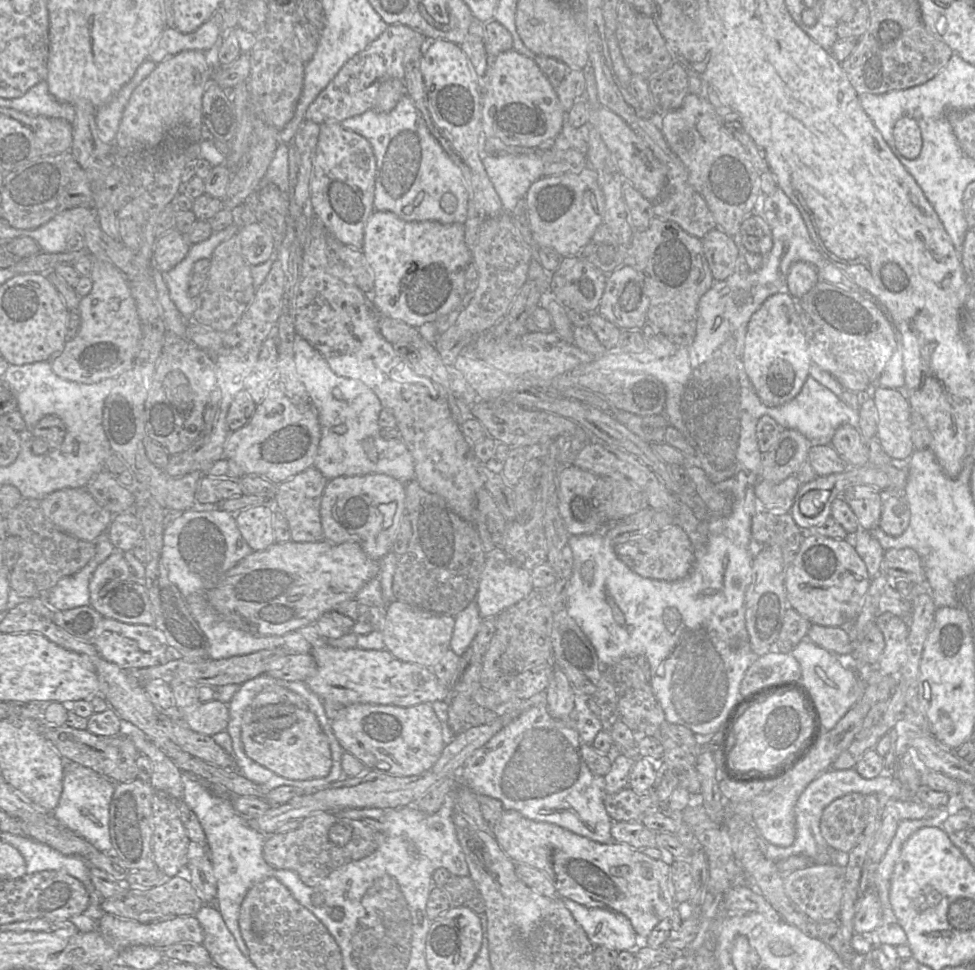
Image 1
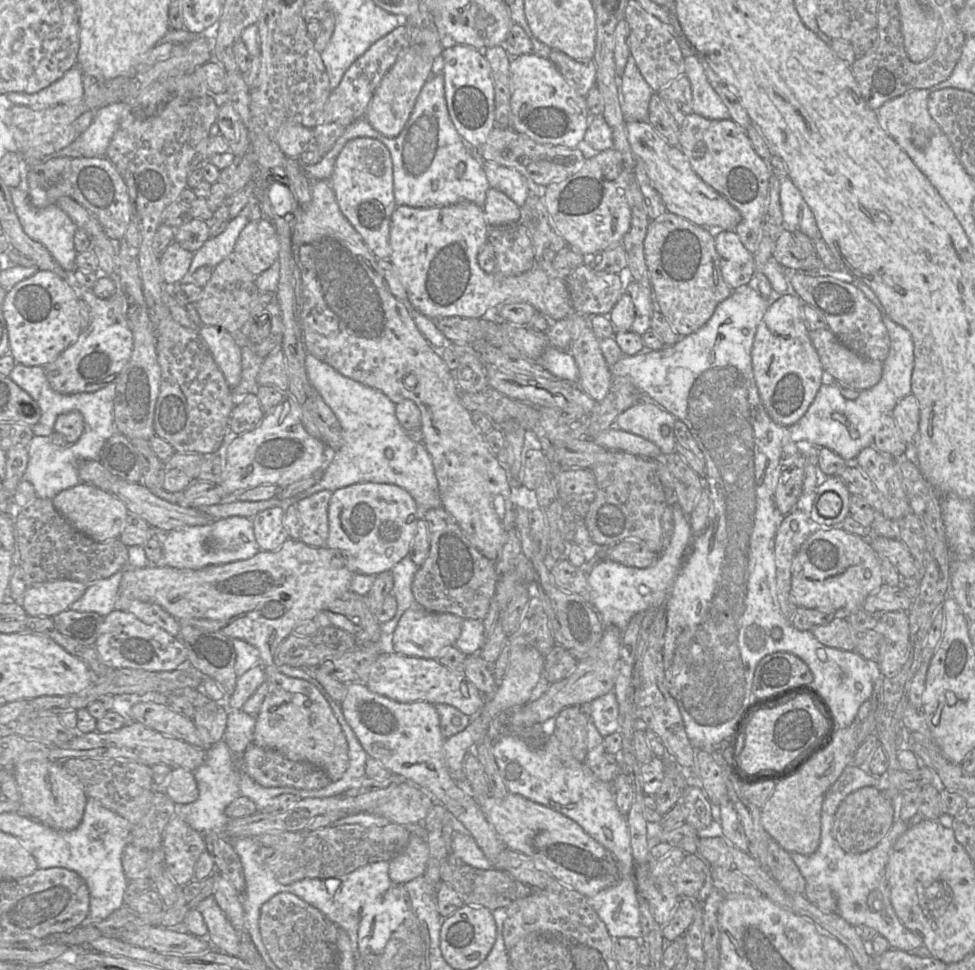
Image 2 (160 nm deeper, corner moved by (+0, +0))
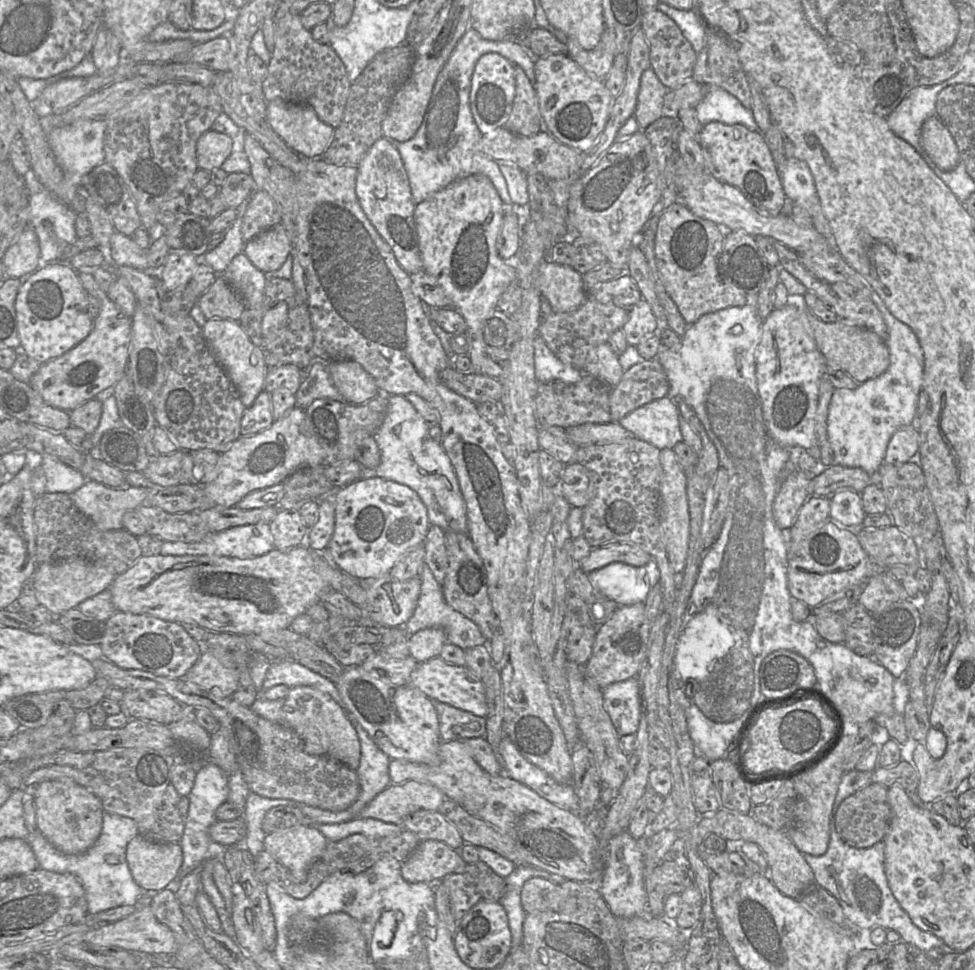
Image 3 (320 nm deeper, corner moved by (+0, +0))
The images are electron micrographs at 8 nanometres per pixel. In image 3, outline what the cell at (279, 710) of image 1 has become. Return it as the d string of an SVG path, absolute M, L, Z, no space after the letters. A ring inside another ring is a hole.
M309 686L290 688L284 699L283 723L293 729L303 740L306 753L330 755L352 770L358 768L361 746L357 732L342 708L329 694Z

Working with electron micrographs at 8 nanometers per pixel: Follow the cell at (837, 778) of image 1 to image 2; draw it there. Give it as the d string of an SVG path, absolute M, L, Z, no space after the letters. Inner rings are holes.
M846 766L838 779L832 784L824 796L820 818L820 843L817 850L809 855L802 855L792 852L790 853L790 857L797 865L807 884L823 885L830 888L837 899L837 913L850 925L858 929L864 926L876 929L878 934L883 936L888 941L890 948L909 952L917 947L923 946L923 940L918 934L908 930L897 917L890 901L890 892L888 883L886 881L886 865L889 859L890 850L899 836L907 830L909 820L903 821L896 819L888 833L873 848L862 853L845 852L832 835L833 817L840 802L850 793L865 786L876 787L878 783L878 777L873 776L871 773L866 771L865 766Z

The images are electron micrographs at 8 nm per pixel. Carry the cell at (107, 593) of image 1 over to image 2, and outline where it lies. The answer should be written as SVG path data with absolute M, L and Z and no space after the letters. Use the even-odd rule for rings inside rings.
M119 593L115 610L132 613L145 624L157 625L176 638L179 634L179 621L157 604L130 599Z

